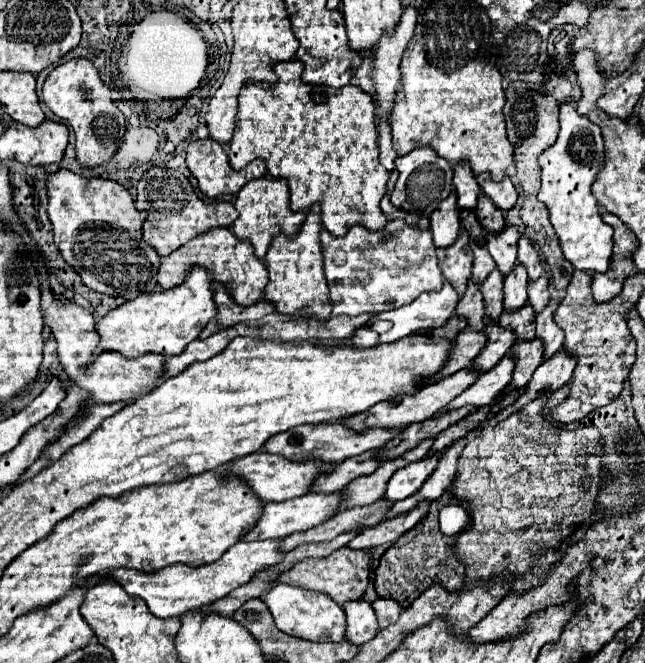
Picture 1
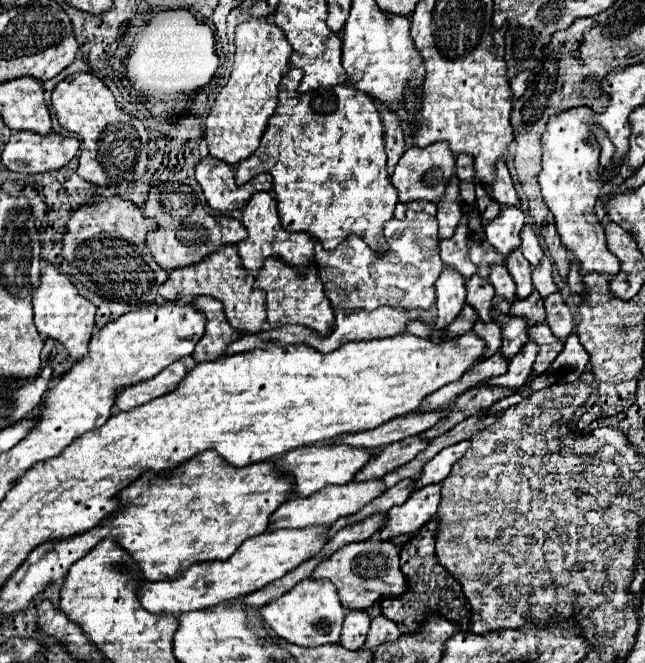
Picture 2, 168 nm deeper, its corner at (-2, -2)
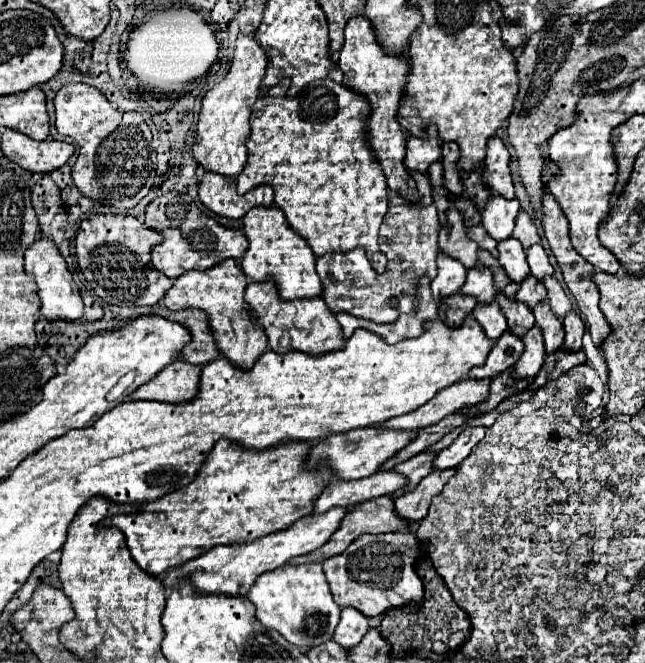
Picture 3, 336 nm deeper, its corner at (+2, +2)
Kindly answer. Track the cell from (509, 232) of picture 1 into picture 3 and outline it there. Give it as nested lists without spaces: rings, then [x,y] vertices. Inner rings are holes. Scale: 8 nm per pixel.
[[[492,194],[482,212],[482,226],[494,240],[506,240],[514,230],[520,202],[516,198],[506,200],[500,194]]]

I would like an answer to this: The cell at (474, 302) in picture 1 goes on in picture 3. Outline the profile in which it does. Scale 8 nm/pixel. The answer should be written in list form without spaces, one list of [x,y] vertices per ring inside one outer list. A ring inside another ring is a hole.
[[[476,264],[474,268],[468,270],[468,278],[462,286],[462,294],[474,296],[478,302],[494,302],[496,290],[492,282],[492,272],[484,264]]]

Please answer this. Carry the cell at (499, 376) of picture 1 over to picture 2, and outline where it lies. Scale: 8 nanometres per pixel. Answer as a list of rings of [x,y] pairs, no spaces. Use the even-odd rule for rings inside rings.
[[[528,342],[522,346],[522,350],[508,362],[508,372],[502,376],[494,376],[488,382],[484,382],[484,386],[502,386],[502,388],[520,388],[530,380],[530,372],[532,372],[532,364],[536,360],[538,354],[538,346],[536,342]]]

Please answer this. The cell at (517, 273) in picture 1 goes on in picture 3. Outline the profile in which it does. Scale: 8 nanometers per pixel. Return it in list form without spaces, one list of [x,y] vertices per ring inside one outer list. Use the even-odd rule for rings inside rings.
[[[506,238],[498,244],[498,260],[502,264],[502,268],[506,270],[506,274],[514,280],[520,282],[520,278],[530,274],[530,266],[526,262],[526,252],[522,248],[522,244],[516,238]]]

